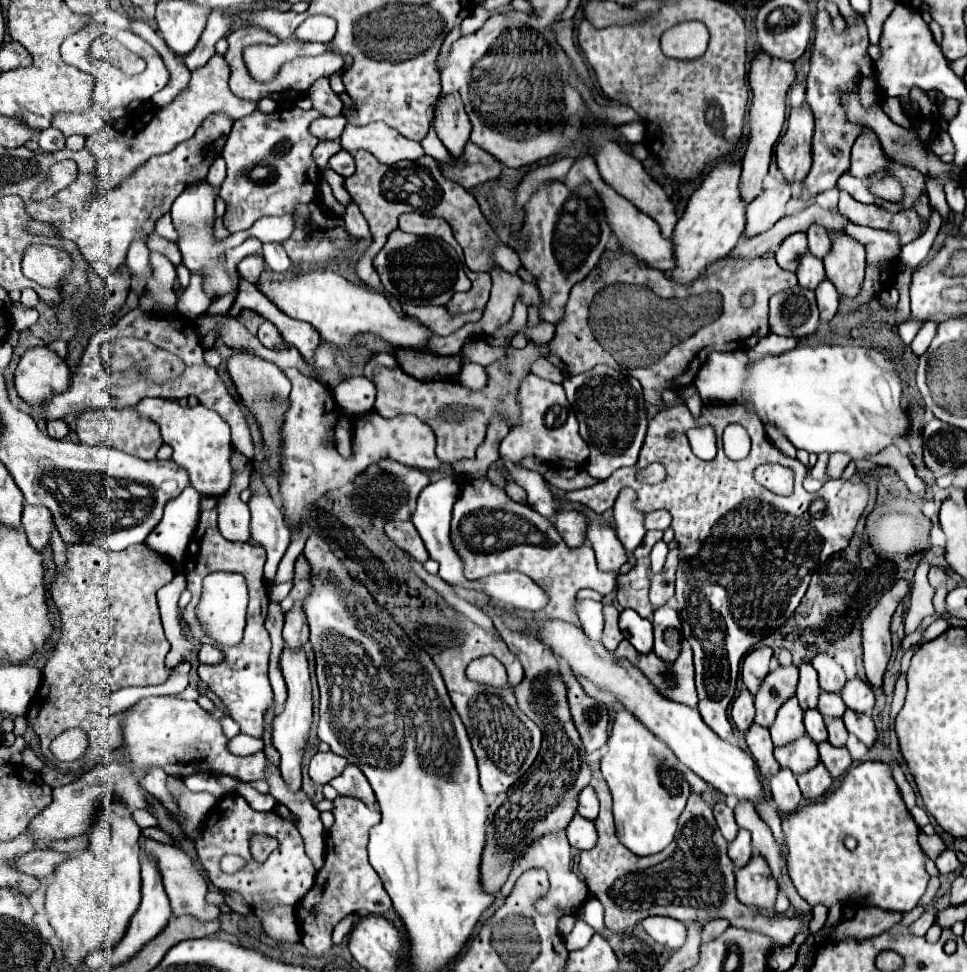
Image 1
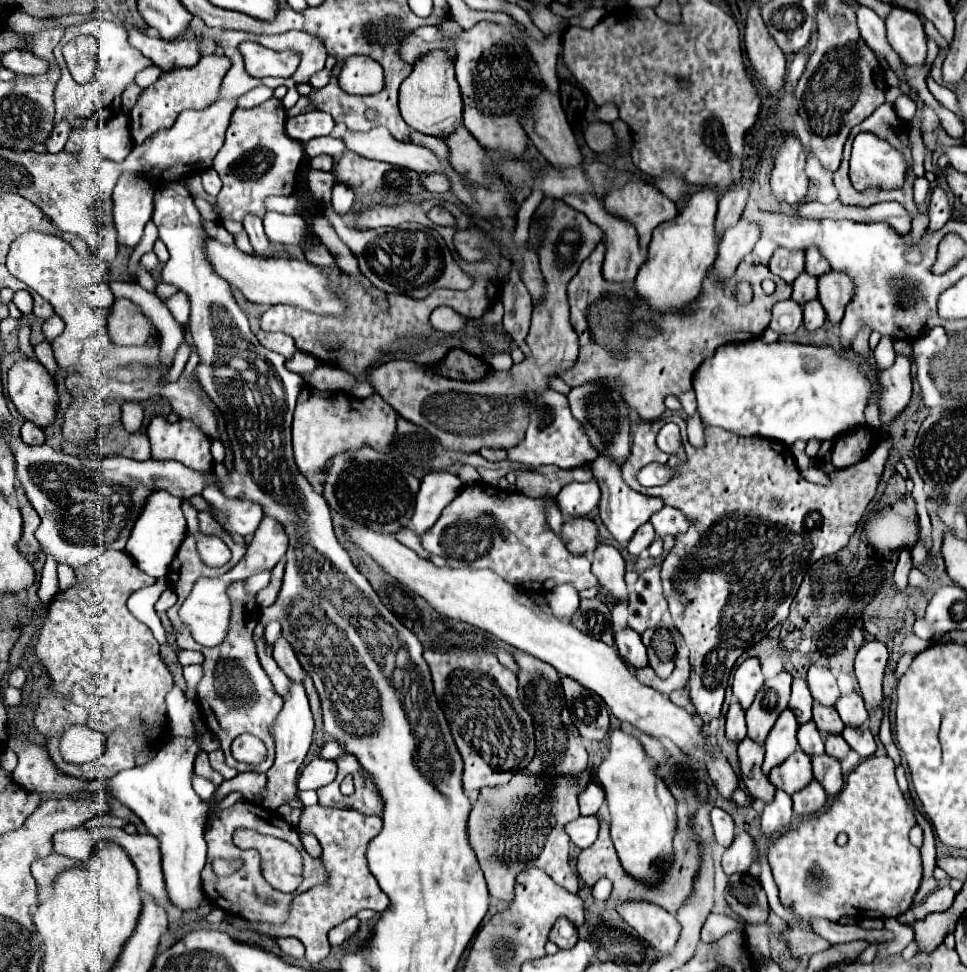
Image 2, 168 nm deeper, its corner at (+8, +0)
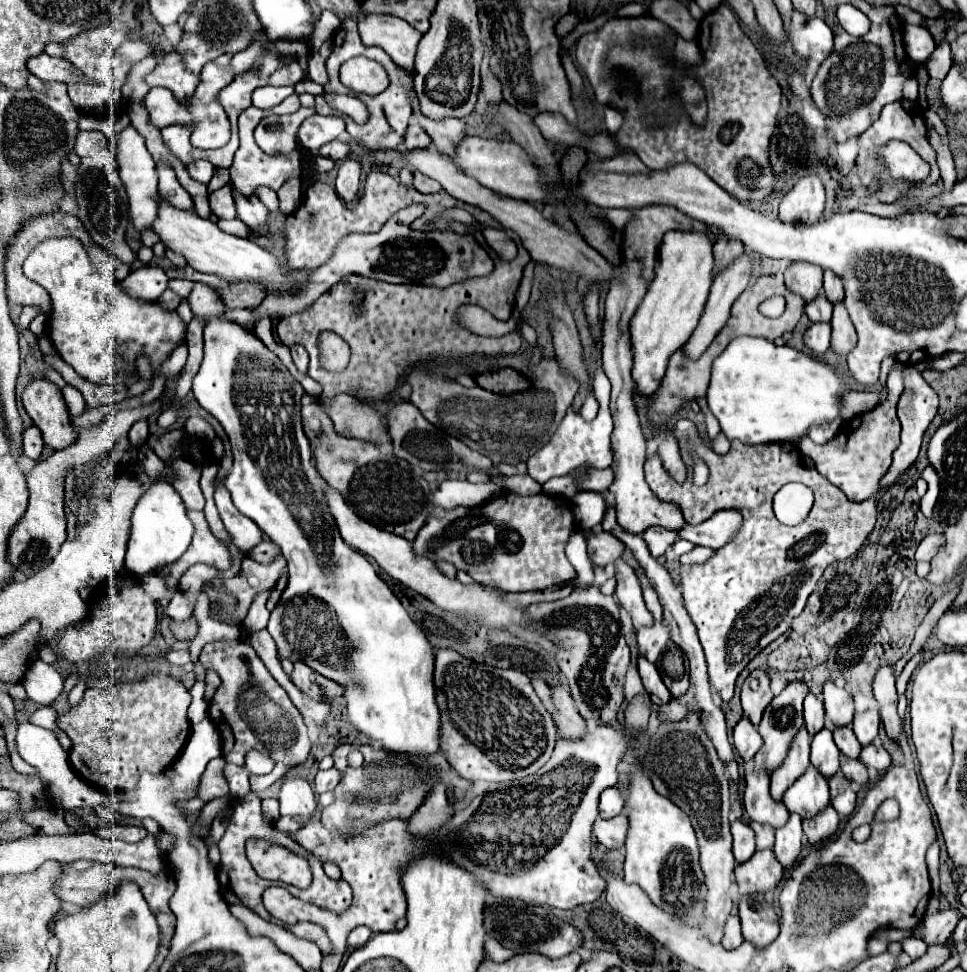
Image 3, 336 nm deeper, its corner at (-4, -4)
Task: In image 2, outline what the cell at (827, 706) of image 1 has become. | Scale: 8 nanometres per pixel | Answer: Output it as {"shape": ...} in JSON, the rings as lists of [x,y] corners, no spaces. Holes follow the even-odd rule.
{"shape":[[[814,705],[814,717],[812,721],[824,735],[838,735],[844,729],[844,723],[840,721],[838,713],[834,707],[824,707],[824,705]]]}

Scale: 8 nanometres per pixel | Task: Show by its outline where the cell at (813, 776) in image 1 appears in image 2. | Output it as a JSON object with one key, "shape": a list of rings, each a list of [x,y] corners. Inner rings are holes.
{"shape":[[[812,781],[812,785],[806,785],[804,791],[794,793],[792,801],[794,801],[794,813],[798,817],[806,817],[812,813],[818,813],[824,805],[826,805],[826,793],[822,789],[822,785],[818,781]]]}

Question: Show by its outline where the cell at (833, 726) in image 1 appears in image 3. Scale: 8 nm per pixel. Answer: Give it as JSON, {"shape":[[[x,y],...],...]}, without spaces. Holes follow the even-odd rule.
{"shape":[[[840,757],[840,769],[846,779],[856,781],[860,785],[868,783],[868,771],[866,765],[860,759],[850,759],[850,757]]]}

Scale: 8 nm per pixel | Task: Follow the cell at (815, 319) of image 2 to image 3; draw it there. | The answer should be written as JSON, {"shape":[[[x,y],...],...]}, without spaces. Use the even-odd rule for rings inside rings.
{"shape":[[[812,323],[808,327],[808,331],[804,333],[804,343],[806,347],[810,347],[814,353],[824,353],[830,347],[830,323]]]}

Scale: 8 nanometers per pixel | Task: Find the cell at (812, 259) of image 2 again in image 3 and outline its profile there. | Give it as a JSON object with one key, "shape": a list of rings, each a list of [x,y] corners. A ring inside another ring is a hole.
{"shape":[[[824,271],[824,295],[836,303],[836,301],[842,301],[844,299],[844,287],[842,287],[842,281],[840,277],[836,277],[836,273],[832,271]]]}

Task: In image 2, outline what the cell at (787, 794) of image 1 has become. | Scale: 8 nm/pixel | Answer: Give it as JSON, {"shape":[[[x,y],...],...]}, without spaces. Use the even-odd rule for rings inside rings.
{"shape":[[[778,789],[772,805],[766,805],[762,813],[764,837],[766,839],[776,837],[776,833],[782,833],[790,825],[790,821],[792,821],[792,797],[782,789]]]}

